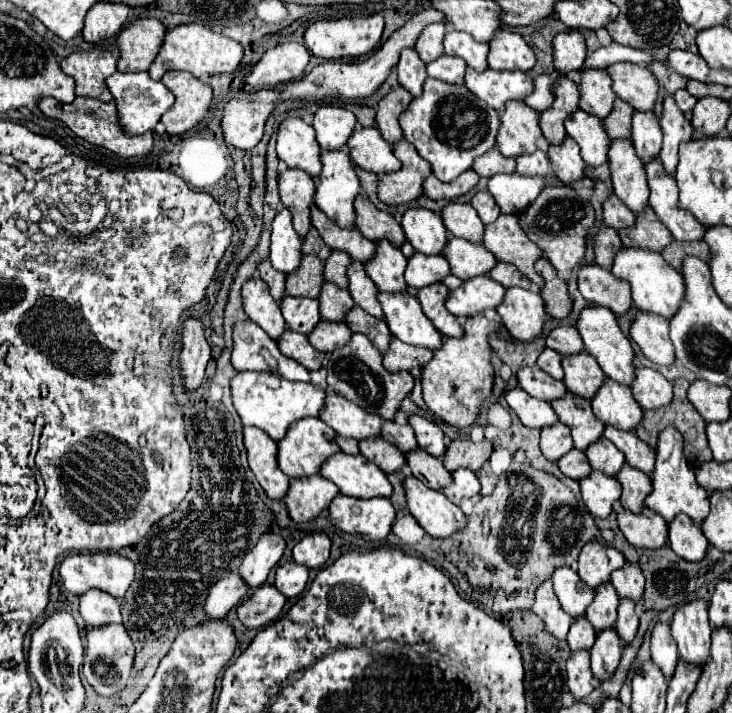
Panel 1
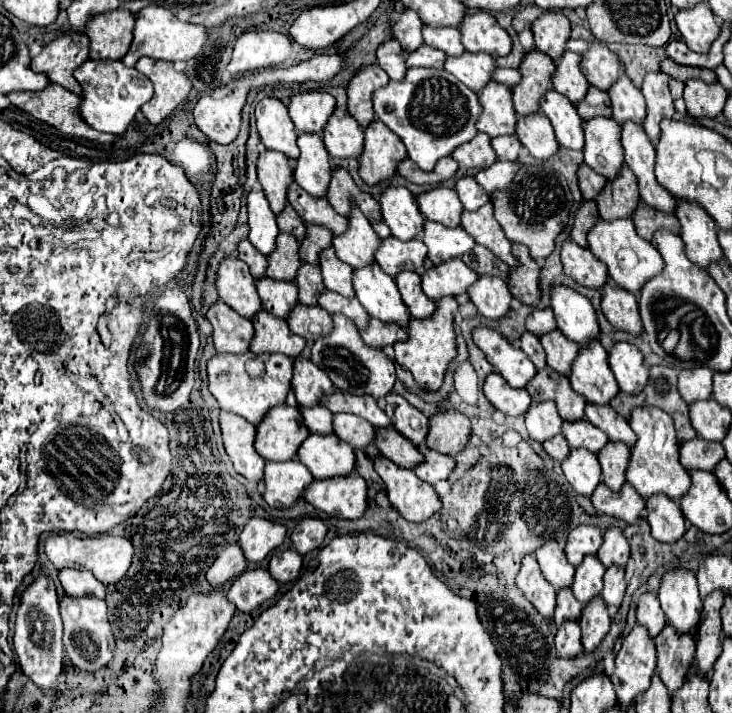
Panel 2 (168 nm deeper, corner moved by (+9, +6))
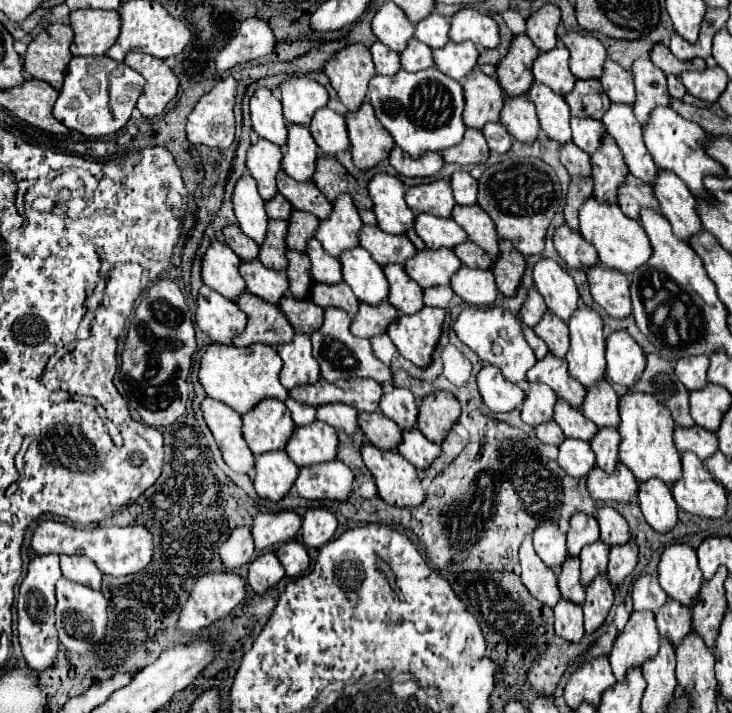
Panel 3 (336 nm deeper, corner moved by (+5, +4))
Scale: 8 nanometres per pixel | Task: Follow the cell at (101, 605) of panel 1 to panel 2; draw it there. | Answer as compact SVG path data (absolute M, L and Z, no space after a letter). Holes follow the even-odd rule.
M60 569L58 579L68 595L82 597L82 595L94 595L104 599L106 585L100 583L90 571L86 569Z

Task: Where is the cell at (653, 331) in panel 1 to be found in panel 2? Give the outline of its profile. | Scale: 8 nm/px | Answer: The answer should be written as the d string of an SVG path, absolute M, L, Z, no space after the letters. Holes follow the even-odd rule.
M610 281L602 287L602 313L608 319L610 325L622 331L630 331L634 335L642 333L642 321L638 313L638 301L636 295L626 293L626 289L620 289L618 285L612 285Z

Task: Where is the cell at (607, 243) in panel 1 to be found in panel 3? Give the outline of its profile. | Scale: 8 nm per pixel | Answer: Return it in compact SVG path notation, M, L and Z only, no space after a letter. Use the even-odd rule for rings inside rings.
M572 179L570 181L570 191L568 191L568 201L564 209L566 223L572 231L578 231L578 209L582 203L592 195L592 179Z

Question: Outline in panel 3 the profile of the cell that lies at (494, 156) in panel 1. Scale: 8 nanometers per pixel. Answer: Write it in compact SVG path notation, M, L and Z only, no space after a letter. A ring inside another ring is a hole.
M468 129L462 143L446 149L442 153L442 157L446 159L446 163L456 163L462 167L474 167L474 165L486 163L486 159L490 157L490 147L488 147L482 131Z

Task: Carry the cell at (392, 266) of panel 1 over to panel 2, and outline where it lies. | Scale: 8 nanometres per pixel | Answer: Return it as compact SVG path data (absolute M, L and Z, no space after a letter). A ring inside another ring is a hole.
M350 201L352 211L348 217L348 229L342 235L332 237L332 247L336 257L348 263L352 269L374 263L374 251L378 249L380 237L374 233L370 221L362 215L362 211Z

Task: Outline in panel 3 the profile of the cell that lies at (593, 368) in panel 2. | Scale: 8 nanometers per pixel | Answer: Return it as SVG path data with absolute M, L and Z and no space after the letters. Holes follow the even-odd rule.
M582 305L568 323L570 351L566 353L568 373L584 387L598 385L606 377L606 337L596 311Z

